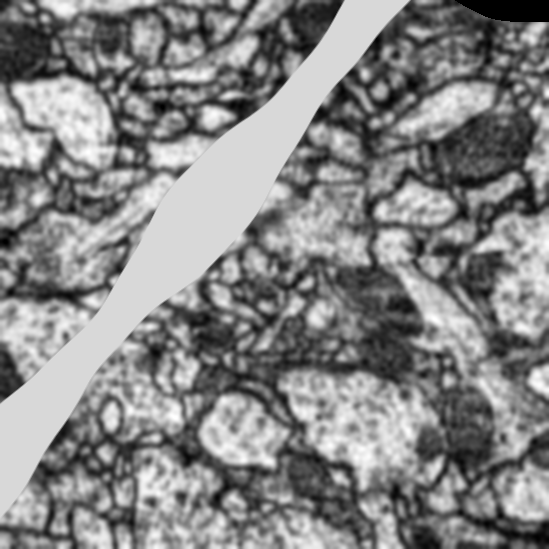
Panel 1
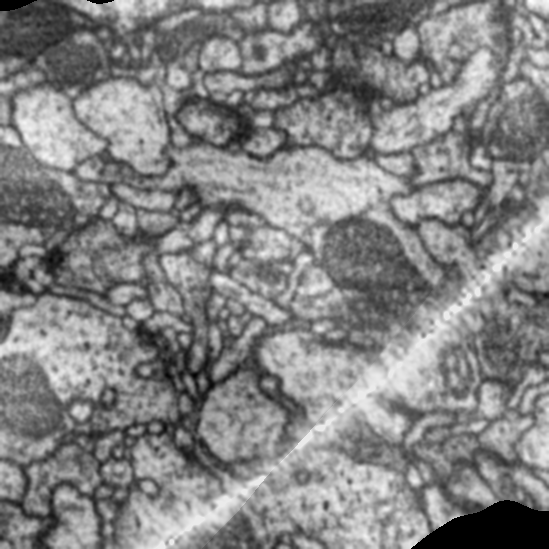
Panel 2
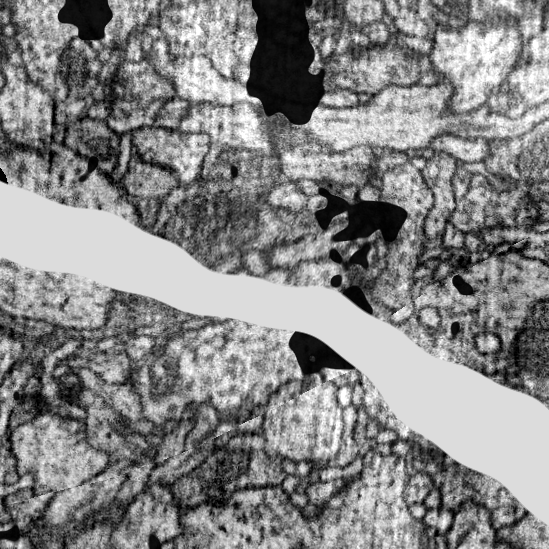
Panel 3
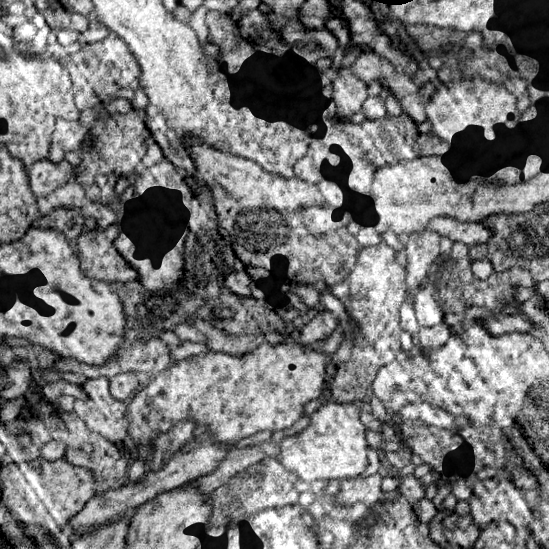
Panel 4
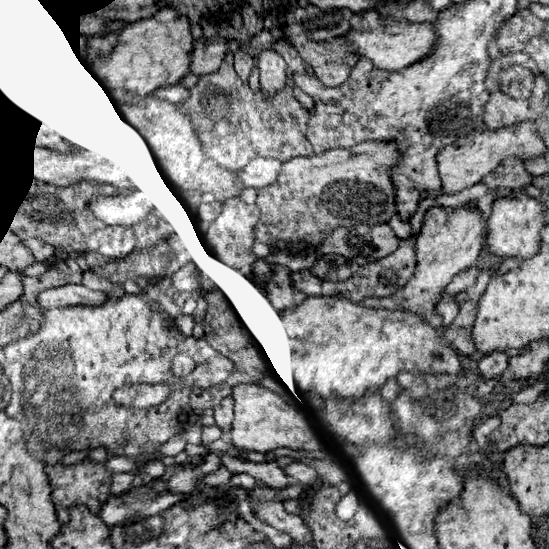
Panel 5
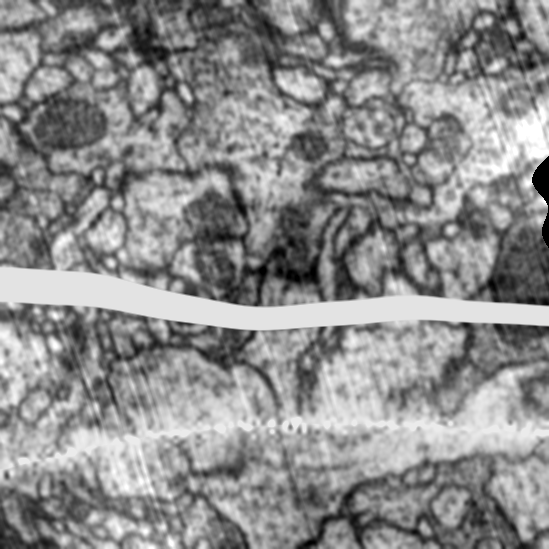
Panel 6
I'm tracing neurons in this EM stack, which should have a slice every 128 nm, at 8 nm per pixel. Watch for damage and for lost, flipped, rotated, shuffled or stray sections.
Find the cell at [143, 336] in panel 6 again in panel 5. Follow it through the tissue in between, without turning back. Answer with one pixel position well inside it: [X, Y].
[282, 295]

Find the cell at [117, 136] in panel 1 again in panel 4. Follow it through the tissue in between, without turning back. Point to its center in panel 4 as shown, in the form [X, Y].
[477, 119]

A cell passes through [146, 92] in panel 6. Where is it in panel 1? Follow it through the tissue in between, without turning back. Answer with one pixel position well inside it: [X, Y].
[147, 37]

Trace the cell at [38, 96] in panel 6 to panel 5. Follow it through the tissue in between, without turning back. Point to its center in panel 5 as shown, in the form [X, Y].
[208, 55]

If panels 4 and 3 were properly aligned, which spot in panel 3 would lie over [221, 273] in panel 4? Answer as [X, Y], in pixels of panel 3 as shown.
[256, 181]

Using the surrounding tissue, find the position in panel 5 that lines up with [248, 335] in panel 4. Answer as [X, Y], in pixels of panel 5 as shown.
[371, 299]

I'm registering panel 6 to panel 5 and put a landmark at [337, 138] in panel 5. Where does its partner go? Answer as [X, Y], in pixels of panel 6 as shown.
[214, 143]

